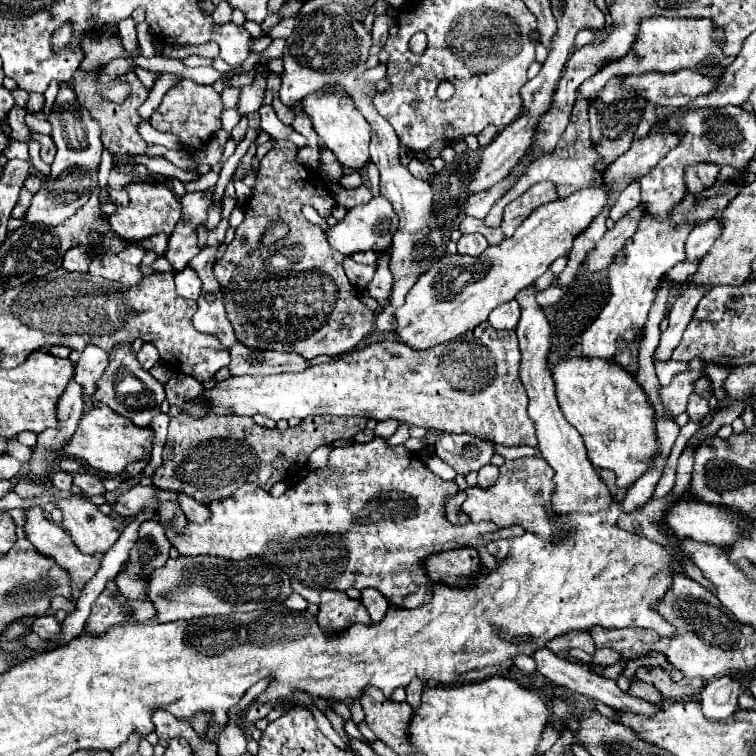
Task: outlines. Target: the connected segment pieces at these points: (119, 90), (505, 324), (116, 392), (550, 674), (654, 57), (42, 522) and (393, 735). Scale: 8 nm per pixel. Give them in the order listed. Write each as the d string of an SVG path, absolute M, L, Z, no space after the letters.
M117 83L109 89L99 89L99 93L111 101L121 101L123 97L127 97L127 93L131 93L131 87L129 87L129 83Z
M511 301L503 307L495 307L495 311L489 315L489 323L495 329L515 329L519 323L519 303Z
M119 343L119 347L115 347L115 351L109 353L109 367L99 379L93 399L97 403L105 403L109 409L123 415L131 423L145 427L159 413L159 407L165 399L165 389L151 373L141 371L137 355L131 349L131 343Z
M541 647L539 651L535 651L533 659L535 659L535 663L537 663L537 671L539 671L541 675L545 675L553 685L567 687L567 689L571 689L573 693L581 693L581 695L587 695L587 697L591 697L591 699L599 699L599 701L607 703L611 709L619 709L619 711L627 711L627 713L643 713L643 715L655 715L655 711L659 713L659 707L655 707L653 703L621 691L621 689L617 687L615 679L607 679L607 677L595 675L595 673L589 673L585 667L581 667L581 665L577 665L577 663L571 663L571 661L567 661L567 659L557 657L555 653L551 653L551 651L545 649L545 647Z
M669 17L643 19L631 51L623 59L611 61L607 67L603 67L603 71L584 81L577 93L588 98L591 94L602 90L611 77L621 77L631 73L651 73L651 71L675 73L681 69L693 69L709 55L713 57L713 63L725 57L723 31L719 31L711 23L711 19L679 19L679 17L677 19L669 19Z
M31 507L25 511L25 535L27 539L47 557L55 559L63 569L71 573L71 587L75 591L75 601L85 587L85 583L99 569L97 555L85 555L77 551L75 543L71 543L71 535L63 531L57 523L43 517L39 507Z
M371 687L363 693L361 705L365 711L365 721L377 739L387 743L395 753L413 755L411 741L407 739L407 725L413 715L409 703L387 699L377 687Z

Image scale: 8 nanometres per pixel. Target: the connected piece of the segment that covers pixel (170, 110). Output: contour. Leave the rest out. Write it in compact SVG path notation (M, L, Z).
M181 79L175 87L171 87L165 93L163 103L151 115L149 121L159 131L177 133L185 147L189 147L191 151L197 151L209 141L209 137L213 133L217 133L221 129L221 119L219 119L221 111L223 111L221 95L211 85L199 85L199 83L191 81L191 79Z

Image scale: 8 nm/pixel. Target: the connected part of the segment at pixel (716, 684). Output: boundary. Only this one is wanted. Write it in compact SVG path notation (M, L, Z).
M723 675L709 681L701 691L703 715L715 721L727 719L737 711L737 697L741 693L741 685L735 677Z

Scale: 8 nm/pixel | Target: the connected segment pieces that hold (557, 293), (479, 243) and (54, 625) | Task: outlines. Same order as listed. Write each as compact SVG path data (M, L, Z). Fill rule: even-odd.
M555 277L553 285L551 285L549 289L537 293L537 303L539 303L541 307L549 307L549 305L555 305L563 295L565 295L565 291L557 285L557 277Z
M473 233L473 235L463 235L459 241L457 241L457 249L459 253L463 255L481 255L485 249L489 247L487 239L481 235L481 233Z
M43 615L31 623L31 631L37 633L41 639L53 639L61 631L61 625L53 615Z

